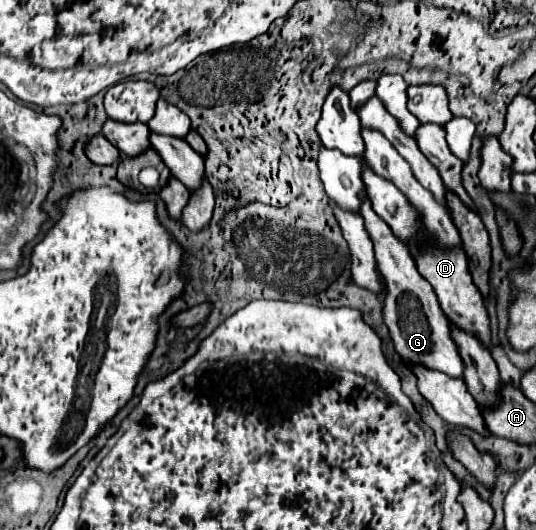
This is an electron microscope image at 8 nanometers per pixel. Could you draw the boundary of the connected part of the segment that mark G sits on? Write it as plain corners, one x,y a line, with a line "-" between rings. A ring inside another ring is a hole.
361,192
359,214
363,216
365,230
375,244
377,270
387,282
383,316
397,354
407,364
425,364
425,368
445,372
447,376
461,376
461,358
457,356
457,348
453,348
453,340
449,340
449,320
441,312
431,284
417,272
411,252
401,240
397,240
397,236
393,236
393,230
373,212
365,192

